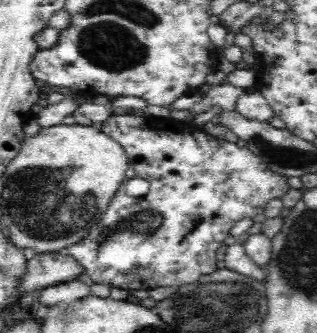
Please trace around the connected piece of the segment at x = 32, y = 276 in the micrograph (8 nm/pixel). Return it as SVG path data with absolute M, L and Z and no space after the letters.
M68 252L38 253L27 260L29 266L25 277L22 277L22 292L34 292L40 288L56 286L76 280L84 274L85 266Z

